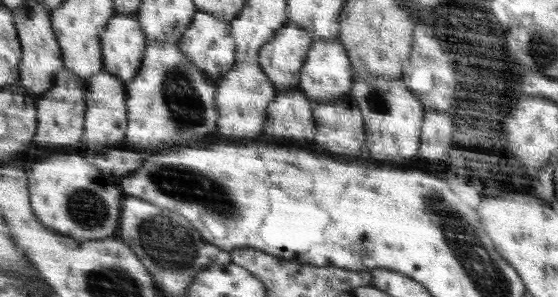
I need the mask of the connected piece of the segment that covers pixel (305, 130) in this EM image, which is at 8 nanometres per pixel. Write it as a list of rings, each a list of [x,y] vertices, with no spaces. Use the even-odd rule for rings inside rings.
[[[298,89],[282,91],[268,107],[268,118],[262,135],[270,141],[304,145],[314,137],[310,99]]]

